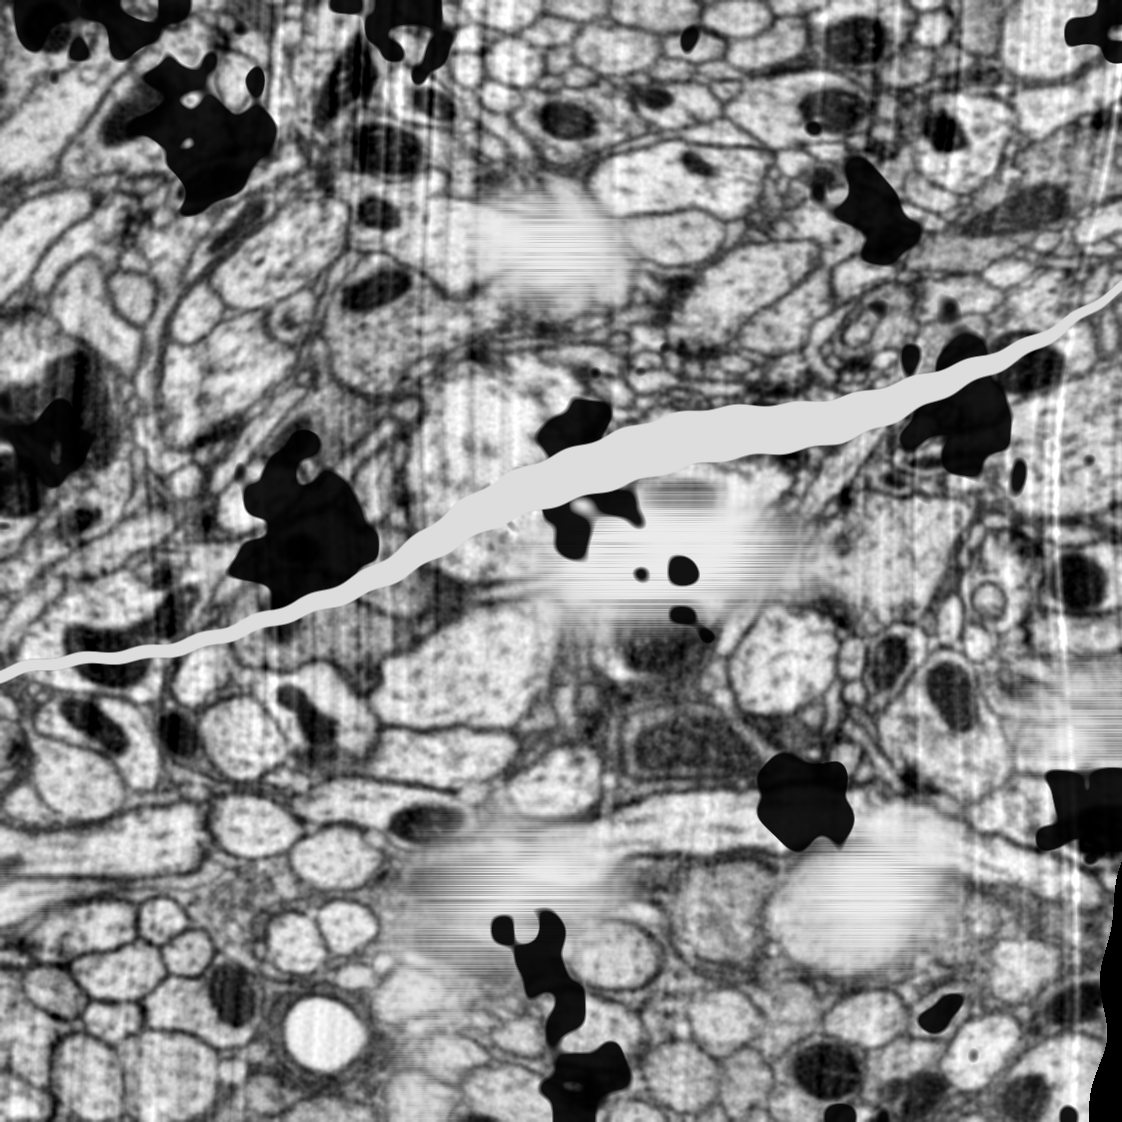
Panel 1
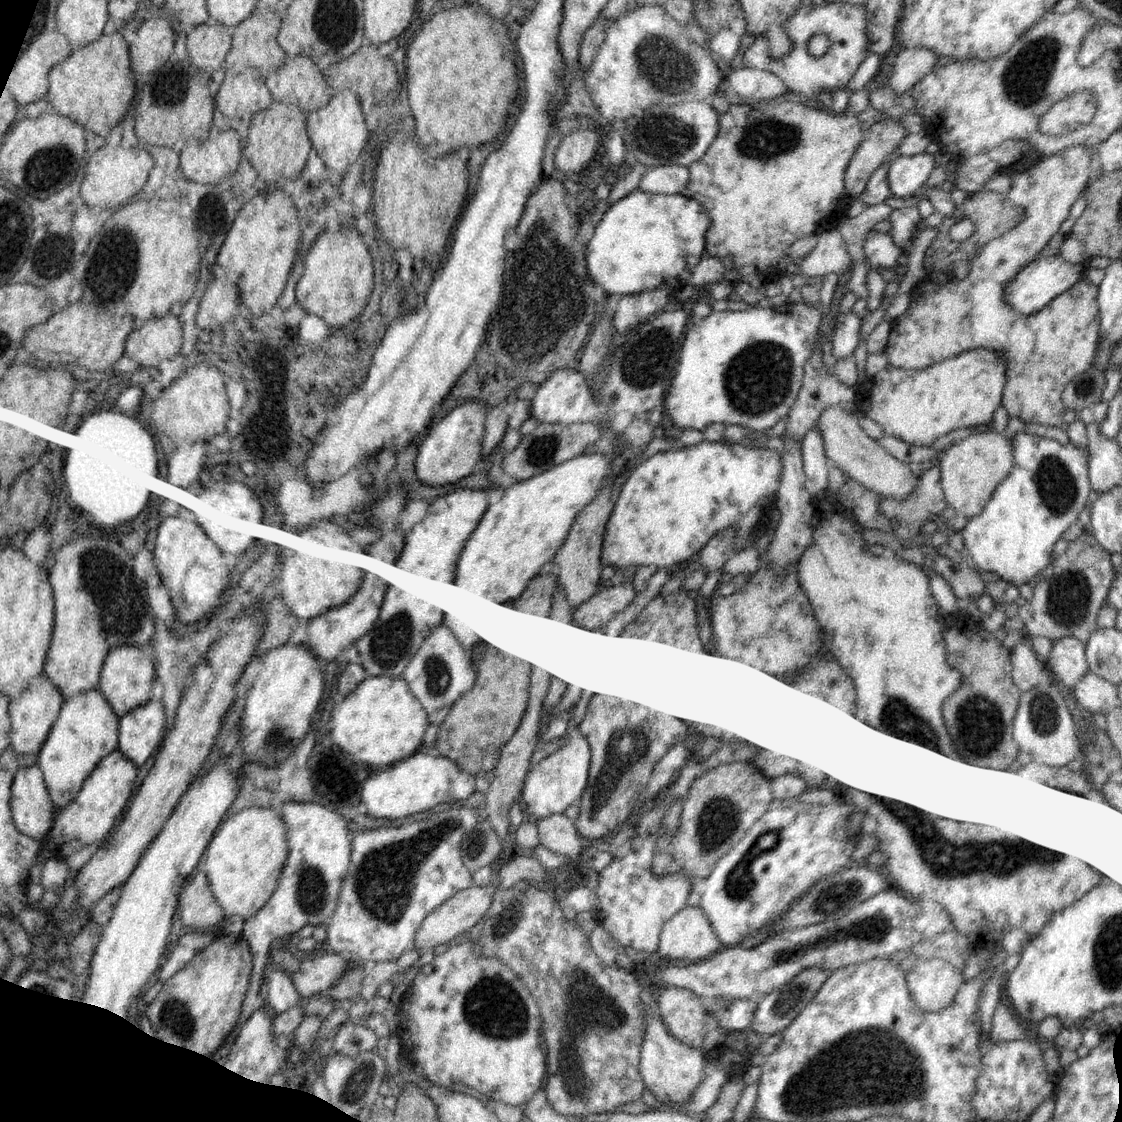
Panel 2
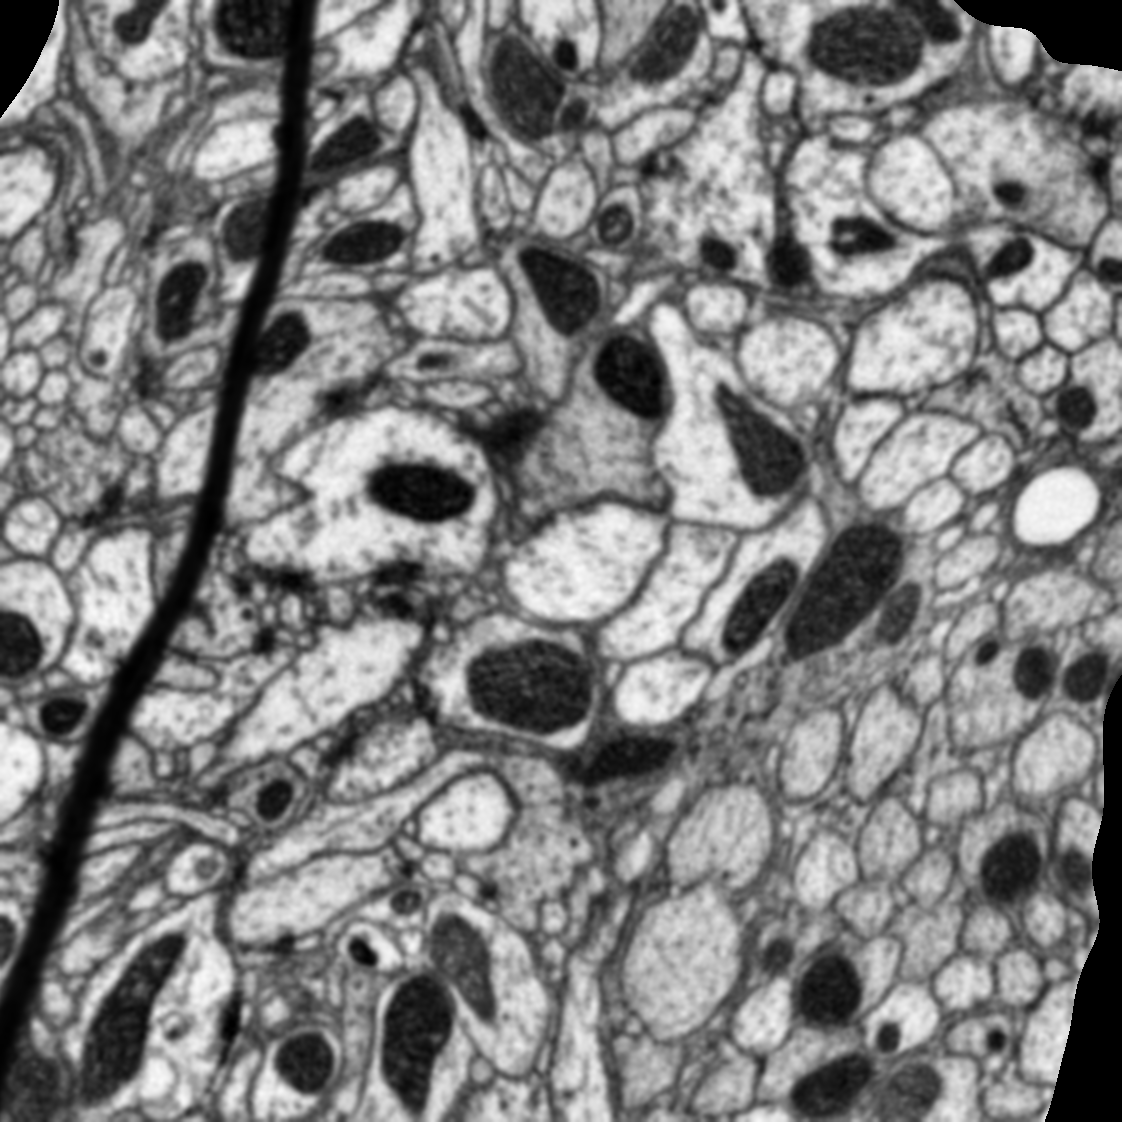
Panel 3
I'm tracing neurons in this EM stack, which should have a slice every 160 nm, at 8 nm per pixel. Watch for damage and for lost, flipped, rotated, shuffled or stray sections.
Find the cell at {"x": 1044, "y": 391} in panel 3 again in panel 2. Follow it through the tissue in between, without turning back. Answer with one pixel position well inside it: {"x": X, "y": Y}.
{"x": 125, "y": 679}

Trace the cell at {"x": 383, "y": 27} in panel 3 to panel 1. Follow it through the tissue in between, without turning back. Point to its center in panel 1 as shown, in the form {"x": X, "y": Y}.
{"x": 116, "y": 221}

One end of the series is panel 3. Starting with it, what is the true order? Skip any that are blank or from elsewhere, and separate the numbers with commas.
3, 1, 2

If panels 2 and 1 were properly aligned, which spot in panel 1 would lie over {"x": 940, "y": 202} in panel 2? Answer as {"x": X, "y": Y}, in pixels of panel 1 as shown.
{"x": 888, "y": 375}

